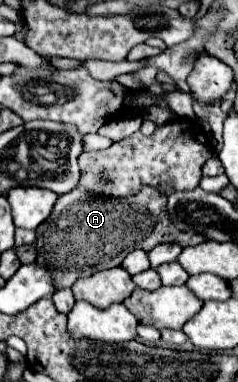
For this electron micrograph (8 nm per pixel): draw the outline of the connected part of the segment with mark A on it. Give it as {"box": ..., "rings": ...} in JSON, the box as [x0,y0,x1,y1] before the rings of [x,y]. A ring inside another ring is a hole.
{"box":[34,187,206,291],"rings":[[[142,187],[136,195],[126,197],[126,199],[92,197],[90,193],[86,193],[82,189],[72,189],[72,193],[64,193],[58,197],[50,217],[36,229],[34,247],[38,251],[36,263],[46,265],[50,269],[50,273],[54,277],[54,287],[58,291],[58,289],[72,287],[74,281],[80,277],[88,277],[92,273],[118,267],[122,263],[122,259],[134,249],[150,251],[158,243],[178,243],[180,247],[188,247],[188,245],[198,245],[202,241],[206,241],[202,235],[196,235],[190,231],[178,231],[170,223],[168,211],[166,211],[166,197],[164,197],[164,193],[160,193],[154,187]]]}

